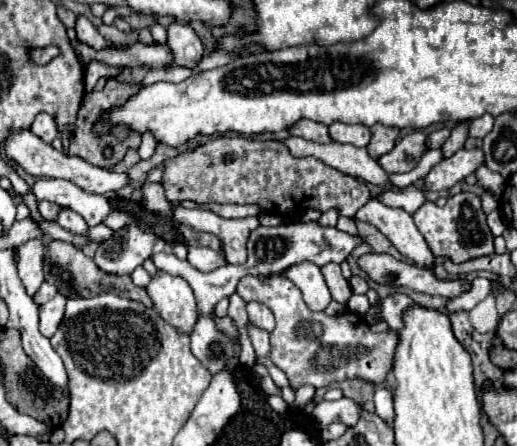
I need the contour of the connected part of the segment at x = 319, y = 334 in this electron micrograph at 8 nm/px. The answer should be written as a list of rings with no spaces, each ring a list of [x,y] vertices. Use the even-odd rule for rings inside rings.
[[[283,274],[269,276],[267,280],[245,276],[237,284],[237,294],[245,302],[265,304],[275,314],[277,328],[271,332],[271,362],[285,372],[293,390],[305,384],[327,388],[335,382],[353,378],[381,386],[387,372],[393,368],[395,348],[399,344],[399,334],[395,330],[371,332],[369,324],[353,312],[339,316],[313,312],[305,306],[301,290]]]

